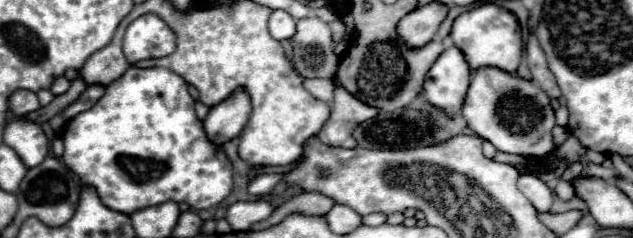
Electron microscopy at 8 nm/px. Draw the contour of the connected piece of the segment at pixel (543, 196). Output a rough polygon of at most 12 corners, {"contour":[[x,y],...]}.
{"contour":[[521,175],[517,187],[537,211],[549,211],[553,197],[535,175]]}

